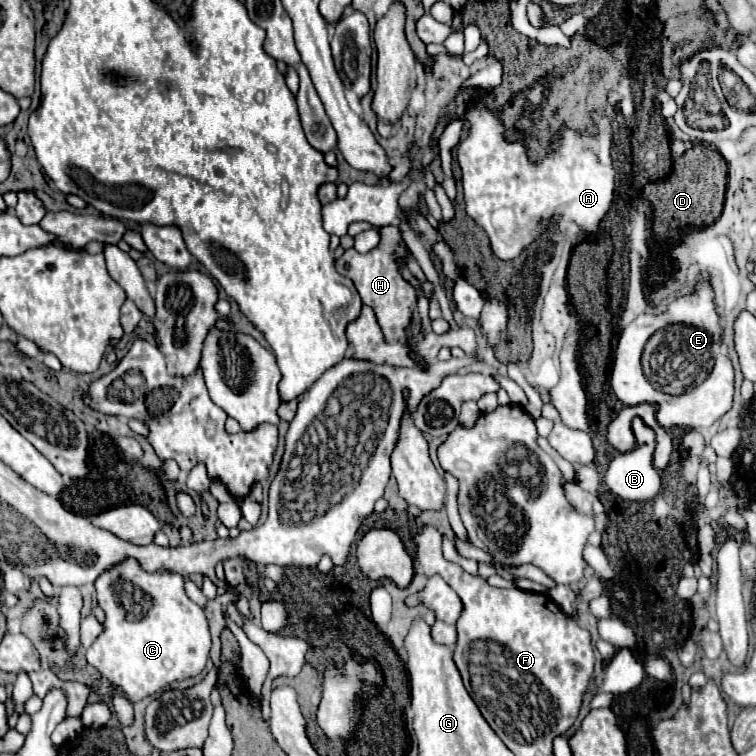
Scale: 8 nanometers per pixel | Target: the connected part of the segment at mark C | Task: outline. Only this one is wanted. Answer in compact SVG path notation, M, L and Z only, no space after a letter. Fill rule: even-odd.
M123 560L115 564L113 568L105 570L97 580L97 602L105 612L105 630L97 636L95 644L89 646L87 650L87 662L99 670L105 678L109 678L117 688L123 690L123 694L131 702L139 702L145 696L155 694L163 686L177 682L177 680L187 680L203 672L207 660L209 660L209 650L211 650L211 634L209 634L209 622L201 606L197 606L189 596L185 594L185 578L173 572L145 572L137 560ZM129 590L141 590L145 596L151 598L151 606L143 608L139 606L139 614L129 608L129 600L125 594Z

